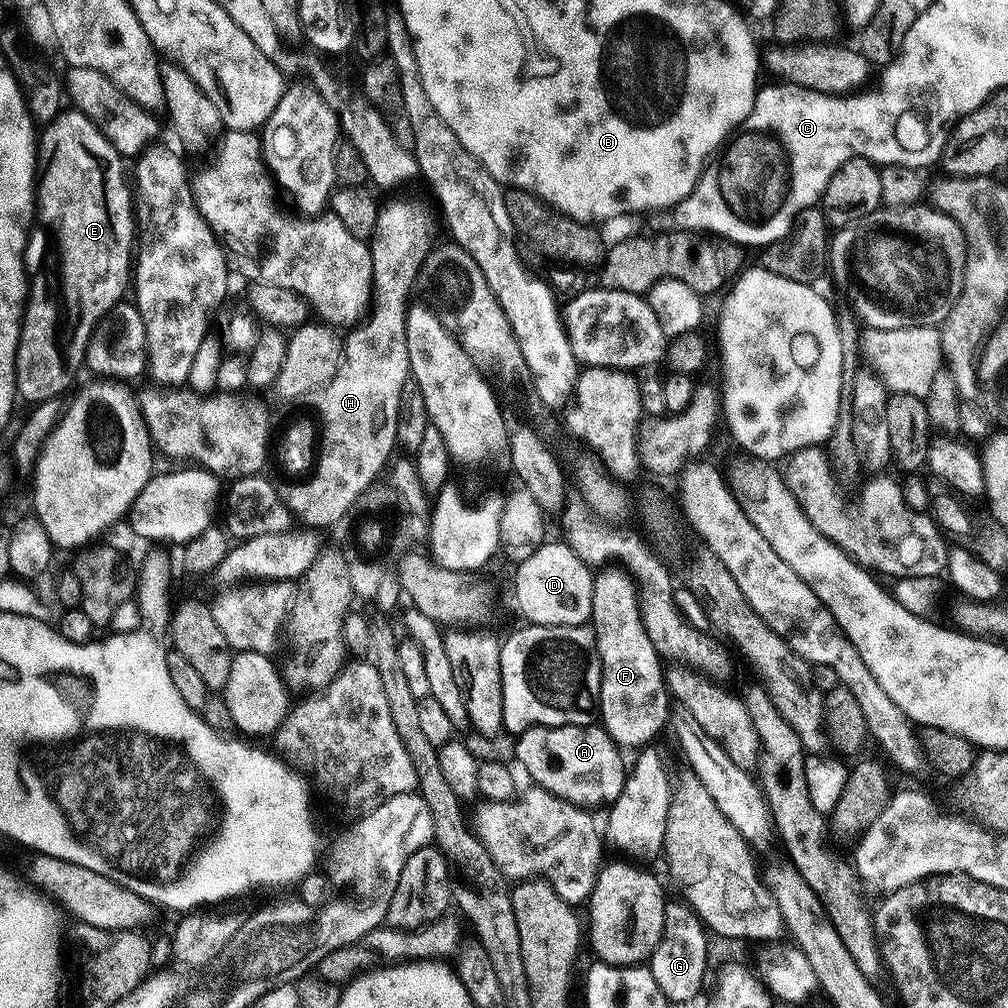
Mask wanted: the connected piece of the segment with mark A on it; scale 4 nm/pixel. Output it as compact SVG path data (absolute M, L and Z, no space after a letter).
M579 723L547 728L536 728L517 737L516 756L533 779L537 787L560 797L581 808L593 808L602 802L611 805L621 795L627 779L621 749L609 738L608 732L601 726L580 726Z

